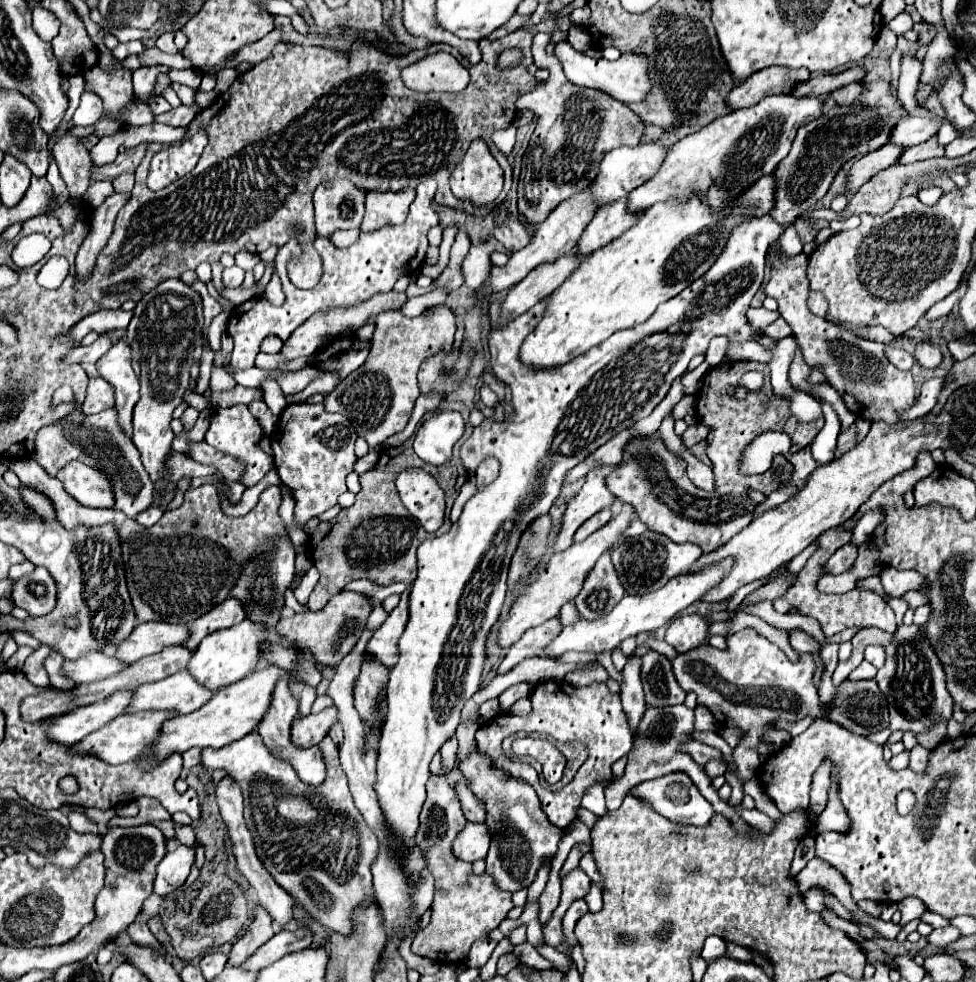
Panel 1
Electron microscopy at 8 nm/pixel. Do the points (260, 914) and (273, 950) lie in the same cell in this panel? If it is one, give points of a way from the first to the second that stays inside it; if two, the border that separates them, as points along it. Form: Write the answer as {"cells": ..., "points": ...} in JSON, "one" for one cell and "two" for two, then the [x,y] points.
{"cells":"two","points":[[243,964],[259,948],[261,948],[261,946],[264,946],[265,942],[268,942],[276,934],[277,930]]}

